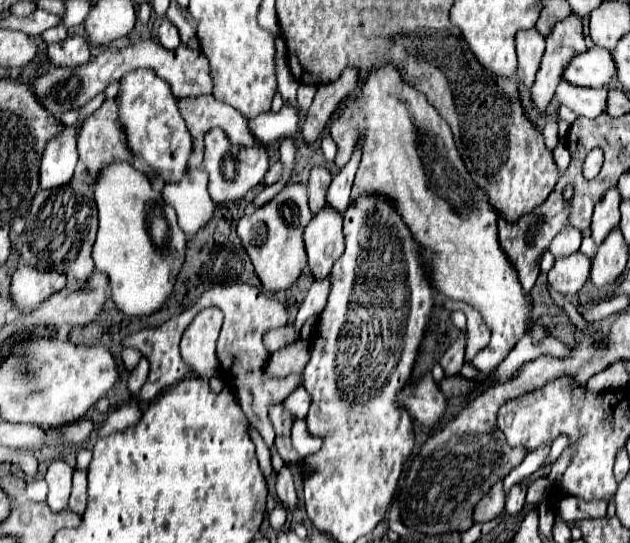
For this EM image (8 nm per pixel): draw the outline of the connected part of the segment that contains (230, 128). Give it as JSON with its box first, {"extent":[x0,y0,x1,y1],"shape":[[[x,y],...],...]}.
{"extent":[178,94,256,168],"shape":[[[200,94],[196,98],[180,98],[178,110],[180,110],[180,114],[182,114],[182,118],[188,126],[188,132],[192,134],[192,154],[190,154],[190,160],[188,160],[188,168],[198,168],[202,164],[204,134],[210,132],[212,128],[224,130],[232,144],[256,146],[256,140],[248,134],[248,118],[244,118],[242,114],[236,114],[236,110],[232,110],[232,106],[224,106],[224,102],[216,102],[216,98],[212,98],[212,94]]]}

